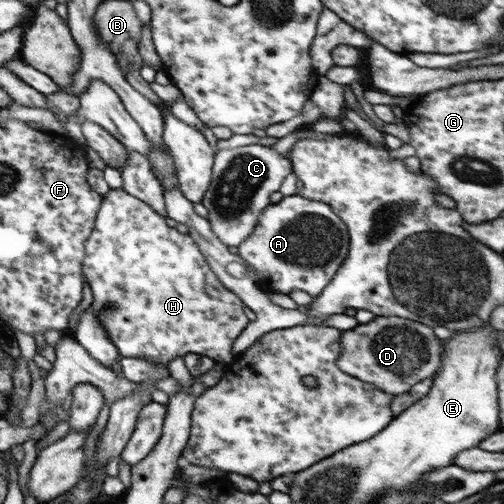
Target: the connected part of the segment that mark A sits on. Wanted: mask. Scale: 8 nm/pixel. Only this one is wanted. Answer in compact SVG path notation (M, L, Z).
M298 194L285 196L277 203L271 203L261 213L259 218L259 224L255 226L255 229L247 236L247 239L238 246L238 255L242 257L247 264L249 264L257 272L258 286L264 291L270 291L274 293L289 294L292 290L303 290L310 294L310 296L318 296L324 290L324 287L333 279L338 268L344 259L347 257L349 251L349 232L346 224L342 222L342 219L332 212L329 204L325 202L318 202L317 200L308 200L304 196Z

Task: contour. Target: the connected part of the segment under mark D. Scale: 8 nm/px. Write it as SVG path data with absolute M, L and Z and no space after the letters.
M375 316L366 324L357 323L352 330L341 332L342 354L338 356L338 369L390 396L402 395L442 370L444 347L445 341L436 337L434 329L421 322Z

